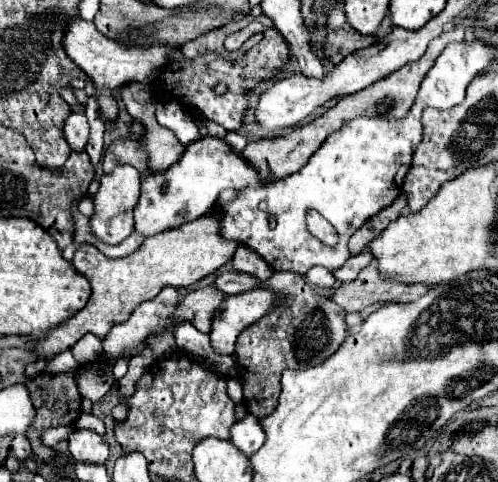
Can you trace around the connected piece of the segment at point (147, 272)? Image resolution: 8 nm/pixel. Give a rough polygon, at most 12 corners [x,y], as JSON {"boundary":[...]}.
{"boundary":[[216,220],[146,238],[126,258],[80,244],[90,300],[32,350],[48,360],[104,340],[166,286],[192,286],[238,244]]}

